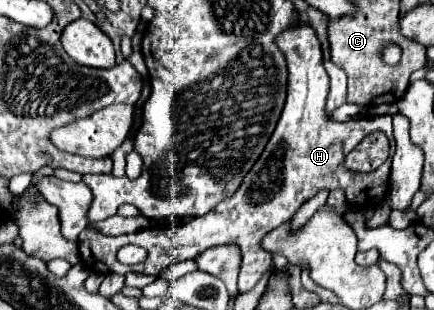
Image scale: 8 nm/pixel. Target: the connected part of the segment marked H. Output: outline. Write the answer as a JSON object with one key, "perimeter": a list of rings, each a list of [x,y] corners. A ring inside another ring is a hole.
{"perimeter":[[[299,17],[299,23],[295,27],[289,27],[279,35],[277,39],[279,49],[283,51],[287,59],[287,101],[281,113],[281,119],[277,121],[277,127],[253,165],[253,169],[247,173],[243,179],[241,187],[219,207],[209,211],[203,217],[189,219],[187,223],[181,225],[171,225],[171,227],[151,227],[143,229],[137,233],[129,235],[103,235],[101,231],[93,227],[85,227],[79,235],[79,255],[81,263],[89,271],[105,273],[107,265],[109,271],[125,275],[129,271],[135,273],[145,273],[159,277],[163,269],[167,269],[171,263],[179,263],[185,259],[195,259],[201,251],[215,247],[215,245],[227,245],[227,243],[237,243],[243,253],[243,263],[241,263],[241,273],[239,273],[239,293],[251,291],[259,279],[269,273],[271,267],[271,251],[263,251],[263,235],[285,223],[295,215],[295,211],[311,199],[319,189],[335,189],[341,187],[347,195],[347,201],[353,207],[367,209],[375,207],[381,203],[387,191],[387,171],[391,165],[391,159],[381,167],[379,171],[371,173],[355,173],[347,169],[345,155],[355,147],[367,133],[371,131],[383,131],[389,141],[391,141],[391,153],[395,149],[393,143],[393,127],[391,127],[391,115],[375,115],[375,117],[361,117],[361,119],[351,119],[351,121],[335,121],[327,111],[327,91],[329,91],[329,75],[323,67],[323,51],[321,51],[321,41],[315,35],[315,29],[309,25],[305,17]],[[127,245],[139,245],[147,249],[147,259],[139,265],[121,265],[117,261],[117,251]]]}

